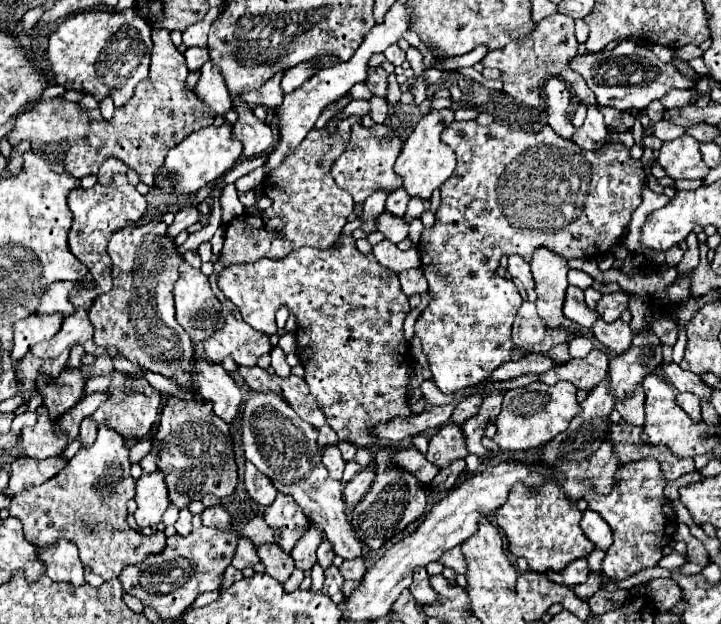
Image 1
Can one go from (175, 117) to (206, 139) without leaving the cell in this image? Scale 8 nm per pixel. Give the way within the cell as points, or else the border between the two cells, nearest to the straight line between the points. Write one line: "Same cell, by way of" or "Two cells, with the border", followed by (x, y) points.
Two cells, with the border (165, 159), (167, 152), (171, 148), (175, 148), (176, 145), (179, 145), (193, 132), (207, 129), (209, 126), (220, 126), (223, 122), (226, 122)

